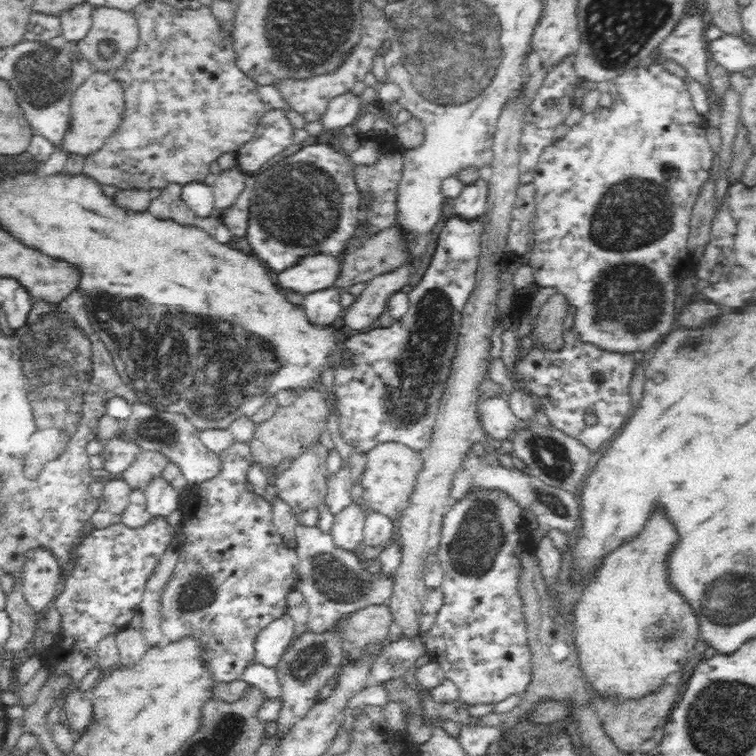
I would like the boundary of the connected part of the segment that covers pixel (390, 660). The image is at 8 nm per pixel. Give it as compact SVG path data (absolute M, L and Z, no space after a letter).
M422 635L398 638L386 645L380 654L374 658L370 667L370 676L378 683L384 684L388 680L402 677L411 669L418 657L428 650L423 642Z

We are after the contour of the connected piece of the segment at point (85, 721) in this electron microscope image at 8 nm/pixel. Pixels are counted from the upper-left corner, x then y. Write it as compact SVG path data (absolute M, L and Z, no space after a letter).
M78 690L70 693L62 708L62 715L70 729L84 733L94 718L93 702L89 694Z

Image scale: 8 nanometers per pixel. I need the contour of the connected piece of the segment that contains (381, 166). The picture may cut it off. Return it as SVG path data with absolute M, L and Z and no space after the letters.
M377 134L375 141L379 156L378 162L374 166L362 166L353 164L351 168L351 176L354 177L354 184L358 187L359 198L362 194L372 196L372 204L366 212L366 226L368 226L368 234L374 236L377 232L390 228L397 222L398 216L398 199L397 192L399 182L401 181L404 168L404 157L400 153L400 149L393 145L392 136L385 138L385 134Z

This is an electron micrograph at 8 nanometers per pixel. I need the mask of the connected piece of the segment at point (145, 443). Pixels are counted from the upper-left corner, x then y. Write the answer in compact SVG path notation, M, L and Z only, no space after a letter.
M141 400L141 404L131 406L131 414L128 419L120 421L120 428L116 438L124 438L131 444L138 445L142 451L163 454L169 463L174 464L182 472L189 487L218 475L220 470L218 454L201 444L199 431L189 422L189 418L182 414L166 412Z

